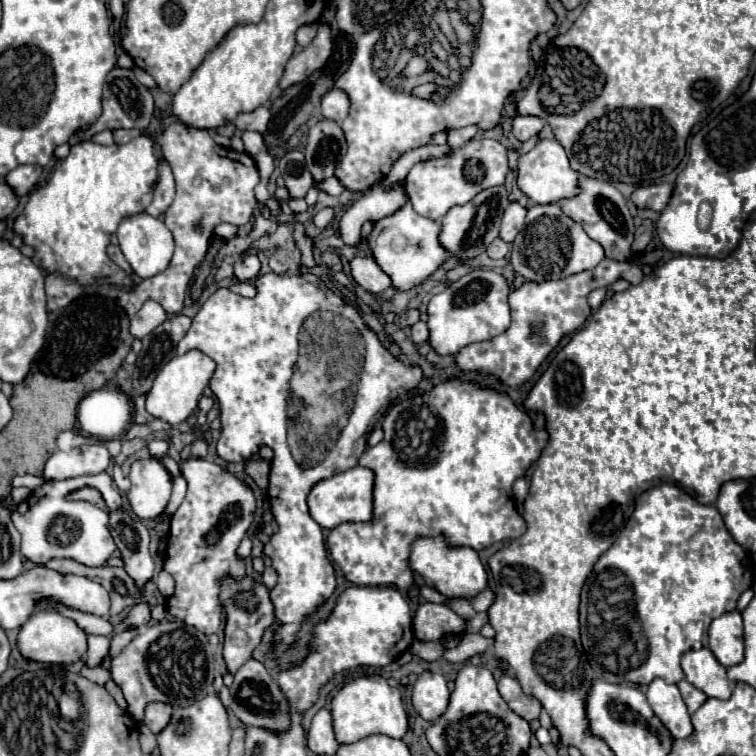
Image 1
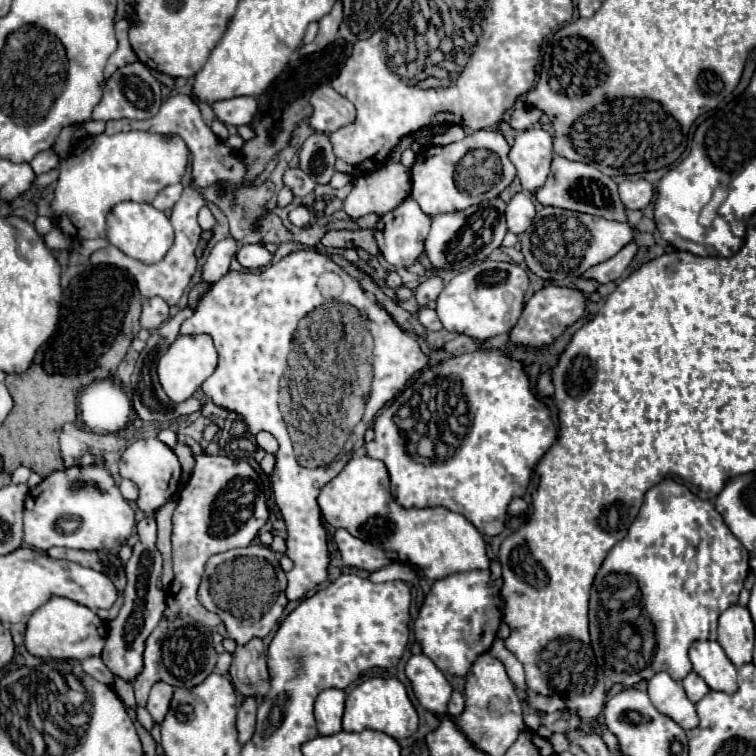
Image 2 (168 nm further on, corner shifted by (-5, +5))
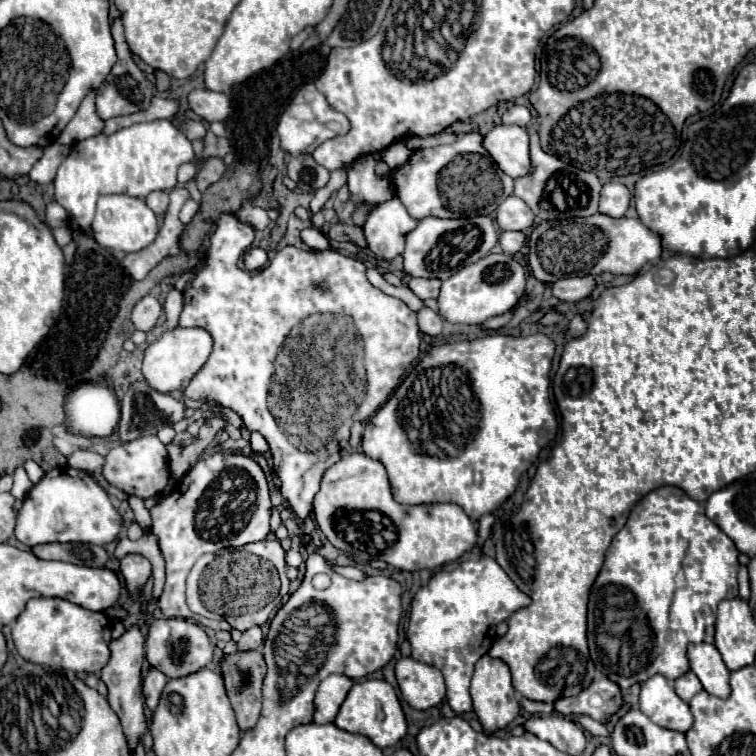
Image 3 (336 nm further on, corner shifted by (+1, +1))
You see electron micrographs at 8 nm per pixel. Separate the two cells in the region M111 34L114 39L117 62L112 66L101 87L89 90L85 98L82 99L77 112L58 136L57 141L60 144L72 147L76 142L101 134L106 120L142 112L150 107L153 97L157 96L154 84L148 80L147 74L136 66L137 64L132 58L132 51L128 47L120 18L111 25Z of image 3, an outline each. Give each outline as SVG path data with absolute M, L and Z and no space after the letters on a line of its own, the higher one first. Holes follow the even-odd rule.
M120 18L111 25L111 34L114 39L117 62L112 66L101 87L97 89L95 99L96 113L103 121L142 112L150 107L153 97L157 96L154 84L148 80L147 74L136 66L137 64L132 58L132 51L128 47Z
M91 89L82 99L80 107L77 112L74 113L73 118L70 119L67 126L58 136L58 142L68 147L81 142L81 140L87 140L97 134L101 134L104 129L105 121L98 117L95 109L97 89Z

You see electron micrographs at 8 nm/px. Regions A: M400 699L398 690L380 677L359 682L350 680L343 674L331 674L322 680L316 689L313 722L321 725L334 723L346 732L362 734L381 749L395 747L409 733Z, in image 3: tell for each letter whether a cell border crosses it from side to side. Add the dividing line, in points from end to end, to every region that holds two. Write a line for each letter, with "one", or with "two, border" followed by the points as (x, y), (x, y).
A: two, border (353, 681), (339, 706), (333, 722)

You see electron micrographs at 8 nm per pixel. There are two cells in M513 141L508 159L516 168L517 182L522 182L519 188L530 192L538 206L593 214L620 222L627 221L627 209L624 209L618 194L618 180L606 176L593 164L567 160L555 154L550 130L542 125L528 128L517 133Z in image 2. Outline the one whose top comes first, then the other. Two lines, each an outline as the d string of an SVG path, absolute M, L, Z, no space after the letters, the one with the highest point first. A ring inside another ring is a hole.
M540 125L517 133L508 153L508 159L517 171L520 190L531 192L543 186L548 179L553 155L553 135Z
M555 154L550 163L548 179L545 179L543 186L536 187L530 194L540 207L550 206L626 222L627 209L624 209L620 200L617 183L616 178L606 176L593 164L567 160Z

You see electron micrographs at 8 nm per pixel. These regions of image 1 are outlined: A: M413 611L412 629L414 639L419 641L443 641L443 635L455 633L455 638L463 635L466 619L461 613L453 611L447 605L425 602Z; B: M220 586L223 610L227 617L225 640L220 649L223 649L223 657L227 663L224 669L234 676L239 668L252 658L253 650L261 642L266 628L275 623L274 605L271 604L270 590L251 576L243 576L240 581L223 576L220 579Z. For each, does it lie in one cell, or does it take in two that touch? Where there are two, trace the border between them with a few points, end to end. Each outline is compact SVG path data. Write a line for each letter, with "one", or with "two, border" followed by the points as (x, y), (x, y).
A: one
B: one

